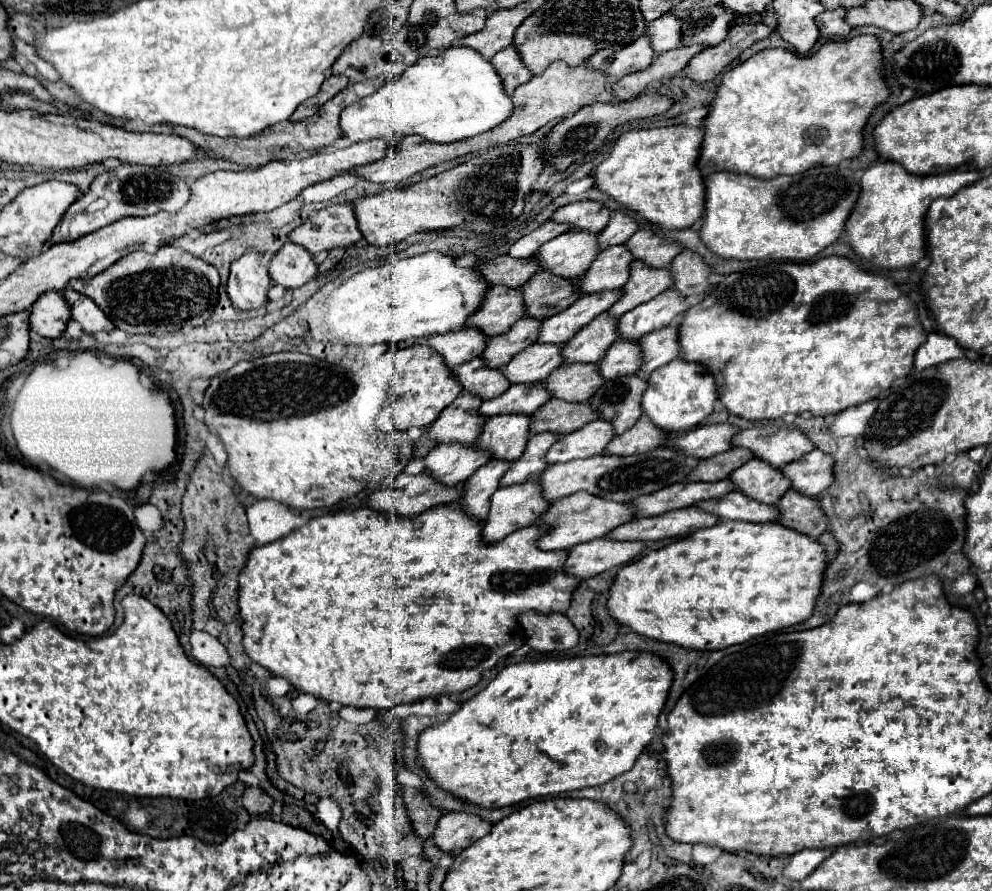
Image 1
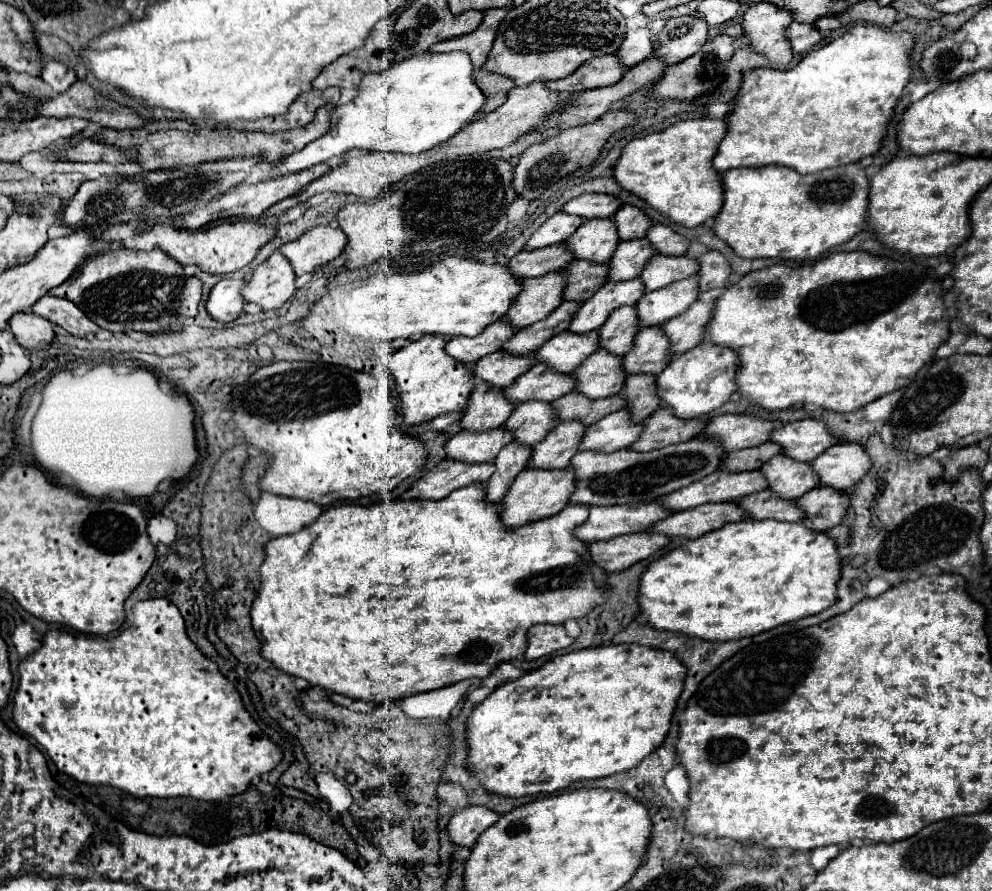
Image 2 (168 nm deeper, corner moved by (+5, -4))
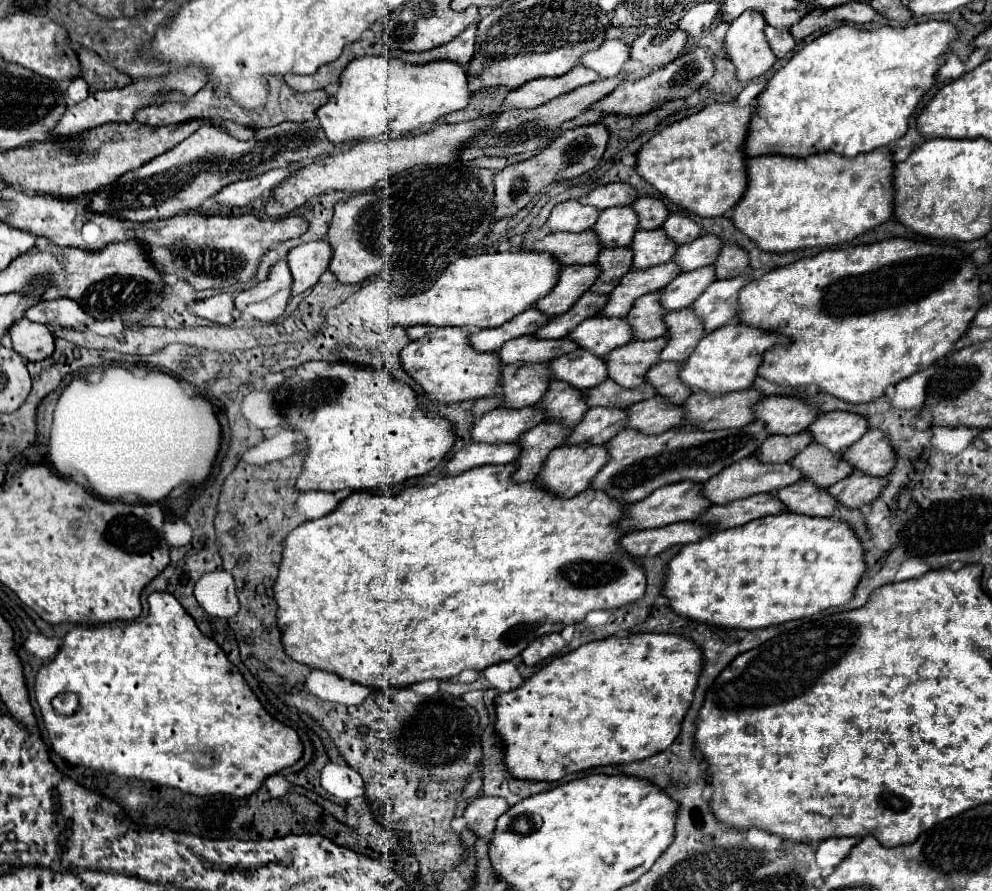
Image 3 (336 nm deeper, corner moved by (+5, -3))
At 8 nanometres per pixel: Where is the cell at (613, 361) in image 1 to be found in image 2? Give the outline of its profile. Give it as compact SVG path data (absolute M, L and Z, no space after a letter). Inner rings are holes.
M646 326L636 334L634 348L624 356L626 374L660 374L664 366L668 366L672 358L668 358L668 338L660 334L660 326Z

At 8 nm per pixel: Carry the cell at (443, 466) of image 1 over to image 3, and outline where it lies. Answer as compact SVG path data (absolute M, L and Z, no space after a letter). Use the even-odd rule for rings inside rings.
M492 409L490 413L482 415L472 431L472 441L482 441L488 445L498 443L514 443L516 437L526 433L528 429L536 427L540 421L540 409Z

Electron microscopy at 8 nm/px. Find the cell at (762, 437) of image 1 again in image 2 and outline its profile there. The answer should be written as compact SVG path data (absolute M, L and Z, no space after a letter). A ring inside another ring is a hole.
M810 416L780 426L776 432L772 432L772 442L782 446L784 456L800 462L812 462L822 454L822 450L834 446L836 438L832 438L832 430L828 430L824 422Z

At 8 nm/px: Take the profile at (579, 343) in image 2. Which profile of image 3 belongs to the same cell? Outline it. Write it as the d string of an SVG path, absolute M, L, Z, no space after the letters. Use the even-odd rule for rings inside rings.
M590 317L582 321L568 339L574 341L580 349L594 353L596 357L604 357L612 347L626 345L632 341L632 333L628 333L628 325L624 319L608 319L608 317Z

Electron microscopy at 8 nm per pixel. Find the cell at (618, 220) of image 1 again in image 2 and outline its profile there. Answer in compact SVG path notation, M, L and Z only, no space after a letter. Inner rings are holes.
M624 204L614 216L612 222L620 232L620 240L644 238L644 234L652 228L652 220L634 204Z

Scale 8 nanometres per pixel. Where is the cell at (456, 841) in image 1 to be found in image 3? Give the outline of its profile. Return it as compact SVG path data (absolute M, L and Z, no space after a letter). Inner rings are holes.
M476 797L464 811L464 819L468 829L480 837L490 839L496 829L496 819L508 811L508 803L500 801L500 797Z

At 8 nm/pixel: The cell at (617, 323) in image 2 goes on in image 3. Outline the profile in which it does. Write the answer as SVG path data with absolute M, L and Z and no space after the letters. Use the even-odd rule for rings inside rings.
M656 293L644 295L634 301L626 321L632 329L632 337L636 341L652 341L664 335L664 309L660 309L660 301L656 301Z

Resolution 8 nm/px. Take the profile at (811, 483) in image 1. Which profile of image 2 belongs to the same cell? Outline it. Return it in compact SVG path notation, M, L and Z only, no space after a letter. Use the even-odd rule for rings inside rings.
M838 444L812 462L822 486L848 490L872 468L872 458L860 444Z

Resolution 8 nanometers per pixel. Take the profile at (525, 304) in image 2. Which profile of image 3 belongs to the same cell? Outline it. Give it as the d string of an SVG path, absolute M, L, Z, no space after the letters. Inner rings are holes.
M592 265L562 267L554 289L548 295L544 295L534 307L546 317L556 317L568 311L576 297L588 291L588 285L592 285L592 277L596 277L596 269L592 269Z

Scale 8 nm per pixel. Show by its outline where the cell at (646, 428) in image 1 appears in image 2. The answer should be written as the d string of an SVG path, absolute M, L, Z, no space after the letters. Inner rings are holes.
M662 406L644 422L640 438L630 448L636 452L650 452L656 448L664 448L668 444L688 442L700 436L708 422L708 418L694 418L684 422L684 418L676 418L676 414Z

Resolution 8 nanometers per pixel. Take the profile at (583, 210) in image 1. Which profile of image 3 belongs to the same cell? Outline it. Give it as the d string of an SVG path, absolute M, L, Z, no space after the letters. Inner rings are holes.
M608 183L608 185L596 187L594 191L580 197L578 201L582 205L592 205L598 211L604 211L608 207L632 205L632 201L636 201L636 197L638 197L638 193L630 185L626 185L626 183Z

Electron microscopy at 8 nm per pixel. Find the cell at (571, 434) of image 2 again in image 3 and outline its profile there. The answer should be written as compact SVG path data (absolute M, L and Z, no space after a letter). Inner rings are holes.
M588 409L562 445L604 445L618 433L616 421L624 421L624 409Z

